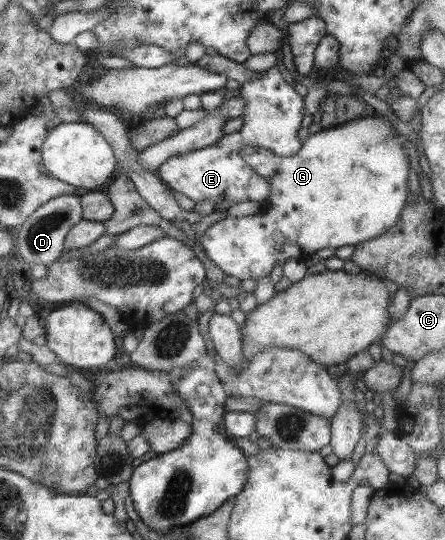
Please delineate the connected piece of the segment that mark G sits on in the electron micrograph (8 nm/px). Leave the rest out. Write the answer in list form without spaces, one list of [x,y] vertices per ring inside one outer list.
[[[380,114],[351,119],[334,128],[321,129],[310,134],[305,146],[290,157],[274,155],[265,147],[247,145],[241,150],[242,159],[259,176],[267,179],[270,192],[267,205],[257,214],[248,217],[226,216],[204,231],[200,239],[206,257],[218,266],[225,276],[244,279],[258,279],[270,274],[272,268],[291,258],[305,261],[318,249],[336,249],[342,245],[356,246],[368,242],[384,231],[394,228],[404,208],[408,195],[408,157],[402,149],[402,141],[388,120]]]

